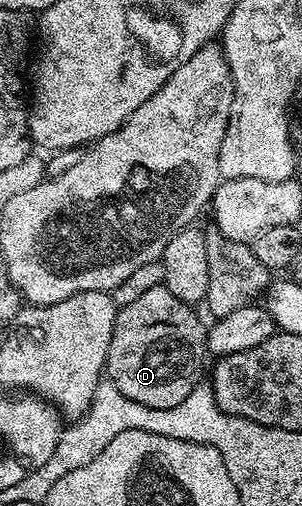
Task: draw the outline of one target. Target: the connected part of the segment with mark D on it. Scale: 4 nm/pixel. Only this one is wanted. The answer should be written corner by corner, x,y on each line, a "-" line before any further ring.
163,284
152,287
152,291
140,295
140,299
119,308
104,373
113,385
120,387
120,395
124,395
126,400
144,403
144,407
153,409
167,409
176,407
176,403
184,403
184,399
192,395
208,369
208,329
205,324
202,326
201,319
194,312
195,306
176,299
176,295
172,295
172,291
168,291

